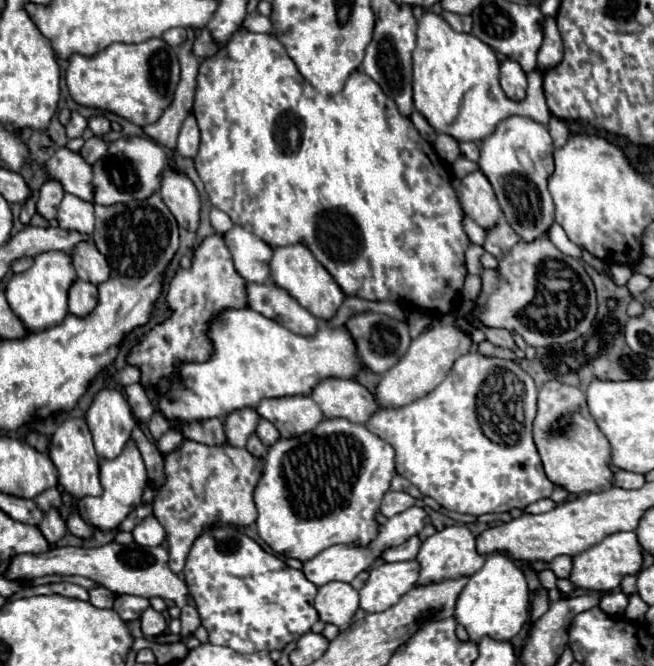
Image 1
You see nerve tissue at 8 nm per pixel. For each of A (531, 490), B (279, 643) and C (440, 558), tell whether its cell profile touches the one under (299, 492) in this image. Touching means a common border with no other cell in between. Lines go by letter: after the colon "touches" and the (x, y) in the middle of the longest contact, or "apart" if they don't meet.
A: touches (386, 441)
B: touches (279, 555)
C: apart

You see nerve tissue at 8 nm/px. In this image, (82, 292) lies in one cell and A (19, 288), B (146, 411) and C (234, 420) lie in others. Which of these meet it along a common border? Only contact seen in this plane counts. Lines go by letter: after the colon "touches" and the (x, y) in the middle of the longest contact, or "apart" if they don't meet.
A: touches (67, 294)
B: apart
C: apart

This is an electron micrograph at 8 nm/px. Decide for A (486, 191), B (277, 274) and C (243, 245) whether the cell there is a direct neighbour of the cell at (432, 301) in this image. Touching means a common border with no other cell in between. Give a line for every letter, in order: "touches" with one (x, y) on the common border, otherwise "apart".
A: touches (460, 203)
B: touches (318, 261)
C: touches (254, 235)

